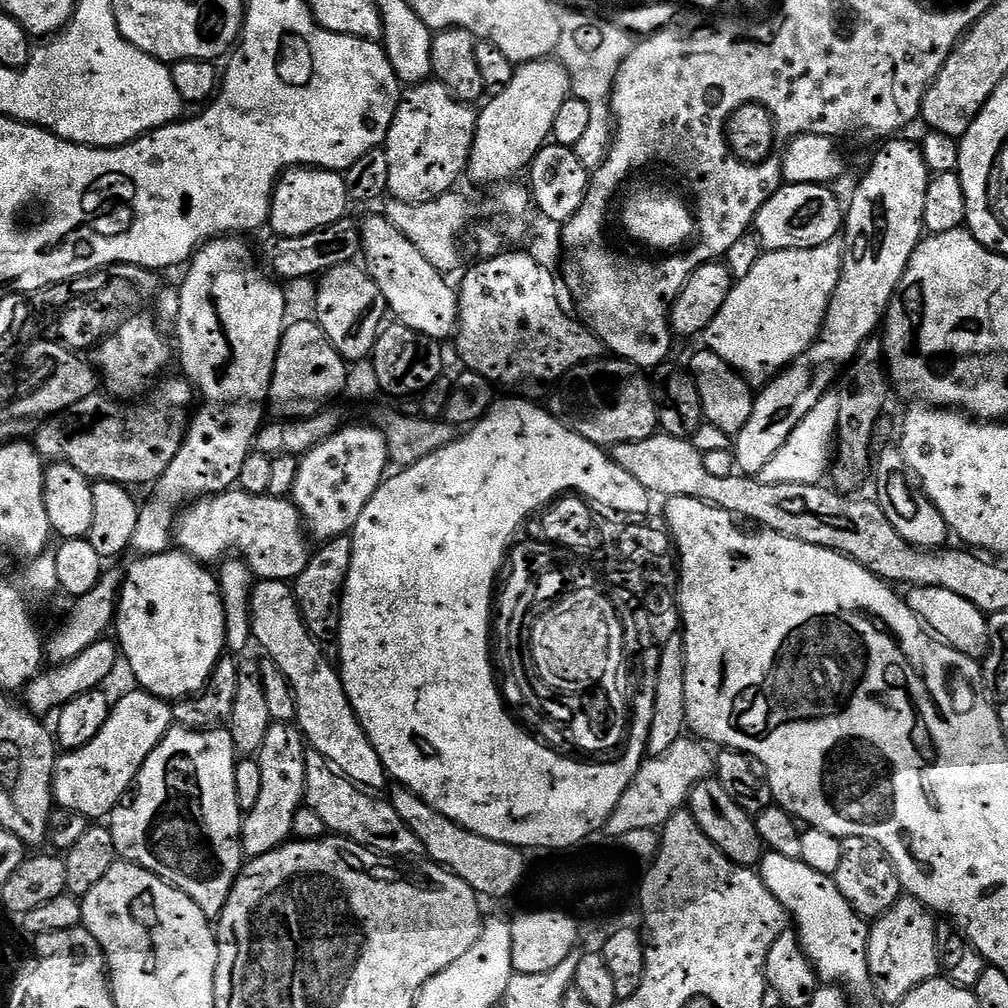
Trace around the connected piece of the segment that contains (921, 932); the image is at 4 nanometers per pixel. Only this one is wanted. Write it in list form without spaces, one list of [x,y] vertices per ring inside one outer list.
[[[907,894],[901,895],[893,908],[886,910],[886,914],[876,917],[868,934],[868,969],[881,1005],[898,1006],[906,994],[920,984],[940,976],[935,922],[926,905]]]

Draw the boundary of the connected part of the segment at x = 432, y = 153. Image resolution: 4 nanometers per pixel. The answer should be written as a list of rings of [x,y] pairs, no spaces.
[[[425,82],[409,87],[403,93],[401,102],[396,108],[392,125],[388,131],[386,151],[390,162],[390,182],[387,195],[393,200],[402,202],[430,202],[442,194],[457,187],[460,175],[465,175],[468,159],[476,137],[477,109],[464,104],[452,96],[452,91],[439,82]]]

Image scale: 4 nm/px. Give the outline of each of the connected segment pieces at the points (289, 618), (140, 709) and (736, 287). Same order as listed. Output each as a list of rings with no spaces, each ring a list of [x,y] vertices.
[[[266,580],[259,585],[258,595],[252,601],[252,640],[260,643],[264,647],[263,655],[286,674],[296,699],[295,723],[315,752],[326,757],[337,772],[365,790],[380,790],[384,783],[389,783],[390,777],[378,758],[378,750],[374,750],[348,701],[337,667],[330,664],[320,642],[305,626],[293,589],[287,583]]]
[[[143,690],[135,691],[126,693],[120,701],[117,699],[113,703],[112,712],[106,718],[102,730],[98,730],[98,734],[90,738],[86,746],[73,752],[64,752],[57,759],[56,769],[52,775],[52,799],[60,808],[89,818],[107,817],[129,795],[146,758],[150,758],[150,754],[164,741],[168,729],[173,727],[172,704],[169,701],[162,700],[159,696],[152,696]]]
[[[839,239],[810,250],[765,251],[754,270],[733,283],[722,310],[702,333],[707,351],[718,354],[749,382],[771,380],[820,336],[843,265],[844,245]]]

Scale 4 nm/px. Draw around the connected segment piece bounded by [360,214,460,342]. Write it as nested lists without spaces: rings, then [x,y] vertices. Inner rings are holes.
[[[387,215],[363,217],[360,233],[364,239],[363,263],[374,282],[378,282],[378,290],[382,290],[386,298],[389,313],[410,330],[418,330],[418,334],[447,341],[447,336],[449,339],[460,323],[460,298],[457,289],[444,281],[447,280],[445,273],[434,270],[434,266],[422,258],[422,250],[403,236],[388,221]]]

